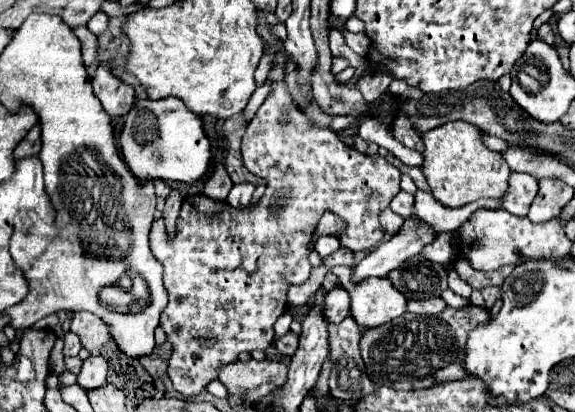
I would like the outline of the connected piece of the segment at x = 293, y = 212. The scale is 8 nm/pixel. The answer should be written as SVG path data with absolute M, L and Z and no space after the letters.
M280 43L280 57L274 65L274 69L270 71L270 79L272 79L272 91L270 95L266 97L266 101L260 105L258 113L254 115L254 119L250 121L250 125L247 126L245 134L241 143L242 159L246 168L250 172L261 172L260 176L268 183L266 183L266 193L264 197L256 203L256 205L250 205L246 209L234 209L232 205L228 203L222 203L222 201L214 201L206 195L190 195L184 199L182 203L182 209L180 209L180 215L176 219L176 239L174 243L168 243L166 241L166 229L164 229L164 219L156 219L152 223L152 231L150 231L150 247L152 247L152 253L156 259L160 259L160 263L164 265L164 283L168 287L168 305L166 309L162 311L162 319L160 319L160 327L164 329L168 341L172 343L172 357L170 357L170 365L168 365L168 375L172 379L172 385L178 393L182 395L198 395L212 379L218 379L218 367L224 365L224 363L234 363L238 361L238 355L242 351L254 351L254 349L262 349L266 351L270 347L270 343L274 341L274 331L272 331L272 325L276 323L276 319L288 309L288 299L286 299L286 293L288 293L288 285L290 283L296 283L296 285L302 285L308 275L310 275L310 263L308 263L308 243L312 239L312 233L316 229L316 223L318 223L318 217L322 217L324 211L334 211L338 213L346 223L348 223L348 231L344 235L340 235L340 241L342 241L342 247L348 247L352 251L368 251L372 247L378 245L378 241L382 239L384 231L378 223L378 215L380 211L392 201L392 197L400 191L400 171L390 165L386 159L378 157L372 159L368 155L362 155L358 153L356 149L344 145L340 141L340 137L332 131L332 129L318 129L312 125L312 121L308 121L308 117L304 117L300 113L300 109L294 105L286 85L284 85L284 59L288 57L288 53L284 51L282 43Z

